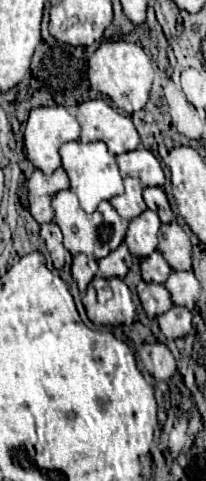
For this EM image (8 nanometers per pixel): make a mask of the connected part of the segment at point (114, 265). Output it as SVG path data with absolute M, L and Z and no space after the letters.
M122 242L106 258L98 260L98 274L104 278L112 278L112 276L124 278L126 272L130 270L130 266L132 266L132 256L128 252L128 246Z

